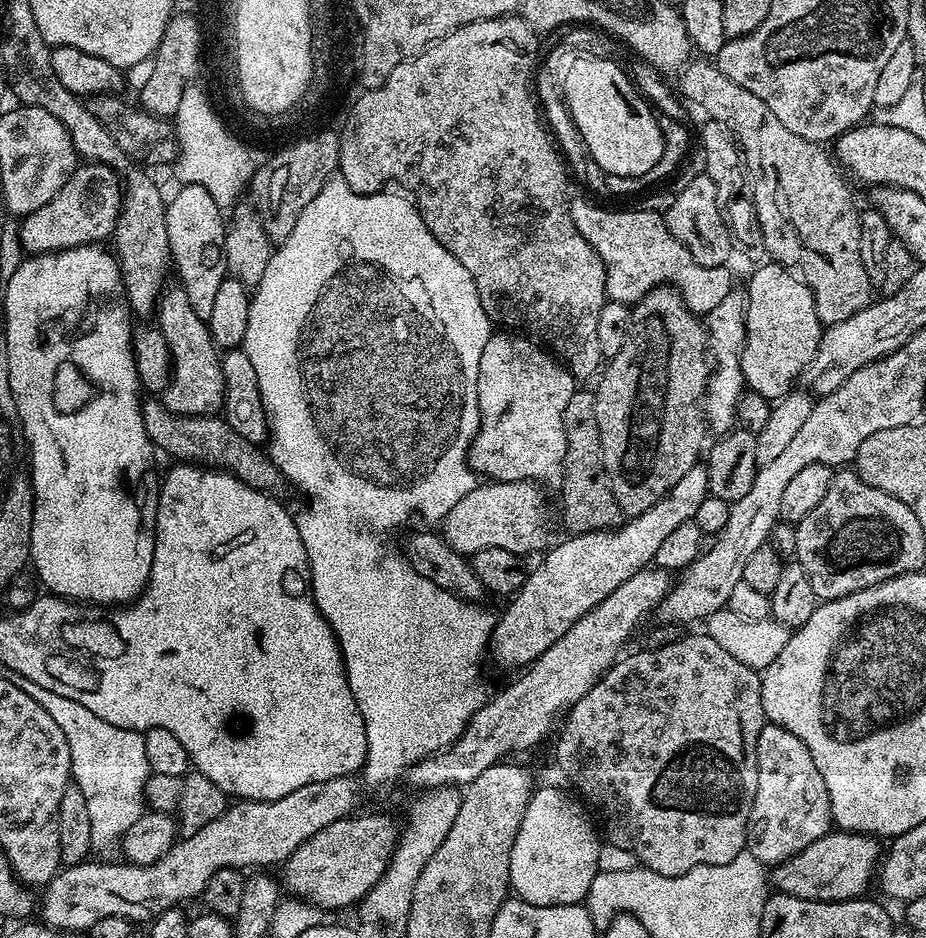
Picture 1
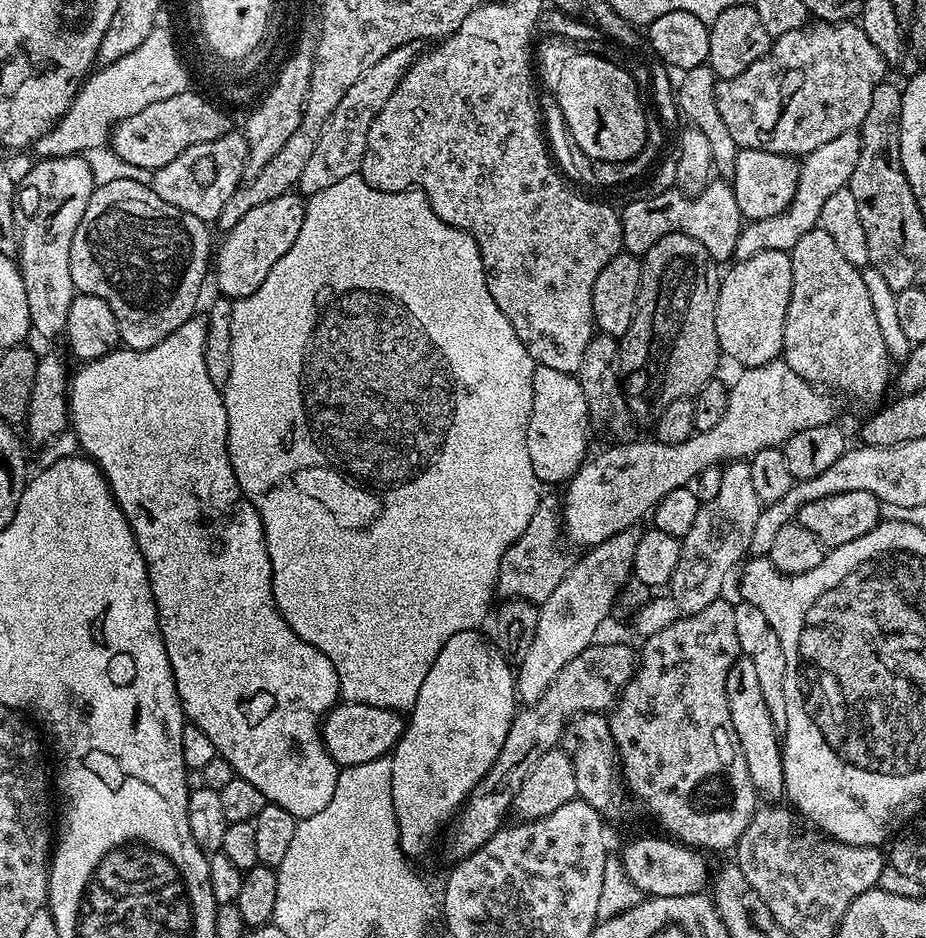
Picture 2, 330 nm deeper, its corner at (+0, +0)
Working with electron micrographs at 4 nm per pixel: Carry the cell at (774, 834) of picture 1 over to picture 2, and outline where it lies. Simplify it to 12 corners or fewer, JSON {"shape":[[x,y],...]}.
{"shape":[[751,656],[726,674],[730,719],[757,797],[784,794],[782,736]]}

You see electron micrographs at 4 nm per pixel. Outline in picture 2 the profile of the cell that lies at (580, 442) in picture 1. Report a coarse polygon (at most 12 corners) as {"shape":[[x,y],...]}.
{"shape":[[593,335],[578,379],[588,418],[627,444],[634,421],[622,387],[620,340]]}

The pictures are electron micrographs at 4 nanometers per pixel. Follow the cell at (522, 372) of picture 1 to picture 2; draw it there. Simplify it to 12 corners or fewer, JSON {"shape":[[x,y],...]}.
{"shape":[[537,365],[527,453],[541,485],[587,459],[579,379]]}

